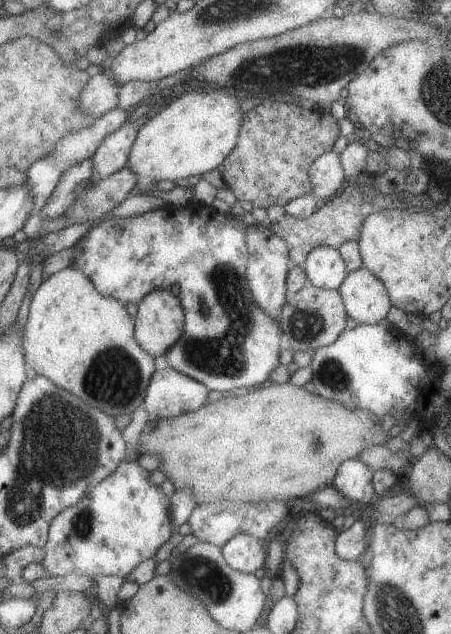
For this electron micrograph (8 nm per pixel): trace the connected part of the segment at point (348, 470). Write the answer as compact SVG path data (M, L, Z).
M357 458L346 459L337 466L331 485L346 498L363 505L374 504L376 494L371 483L372 473L373 470Z

